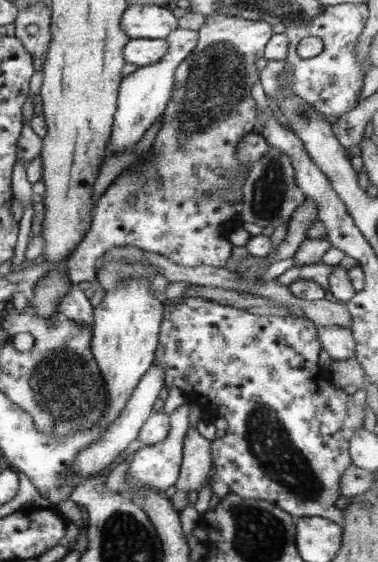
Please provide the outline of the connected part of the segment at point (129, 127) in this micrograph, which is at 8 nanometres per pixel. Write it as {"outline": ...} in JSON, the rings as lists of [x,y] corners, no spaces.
{"outline":[[[176,28],[165,38],[168,42],[167,51],[160,62],[151,66],[140,66],[132,74],[123,78],[118,90],[117,112],[113,117],[114,123],[107,151],[121,154],[121,152],[126,152],[127,148],[132,148],[141,140],[146,131],[156,123],[158,117],[165,112],[166,106],[168,106],[167,102],[170,101],[174,91],[176,70],[194,51],[194,48],[198,45],[198,39],[199,32],[197,30]]]}

